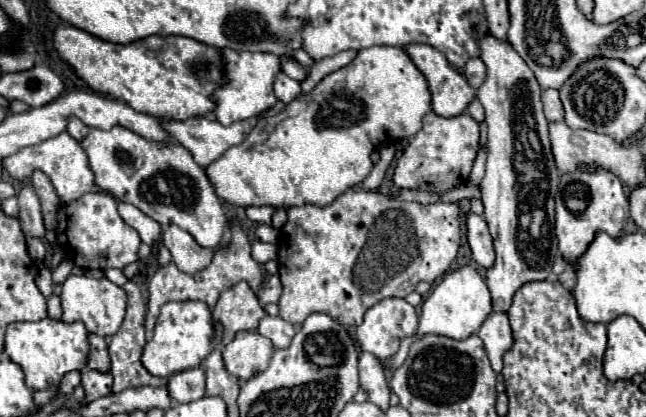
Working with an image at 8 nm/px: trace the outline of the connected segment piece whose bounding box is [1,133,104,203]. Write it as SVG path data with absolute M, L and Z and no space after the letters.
M61 133L53 139L37 143L37 147L35 145L23 147L15 155L9 155L7 159L3 159L1 163L7 169L7 173L19 181L29 179L35 169L43 171L51 179L61 203L69 203L69 201L81 197L83 193L104 193L103 189L95 183L95 175L87 163L87 153L83 151L83 147L79 147L77 139L71 139L69 133Z

